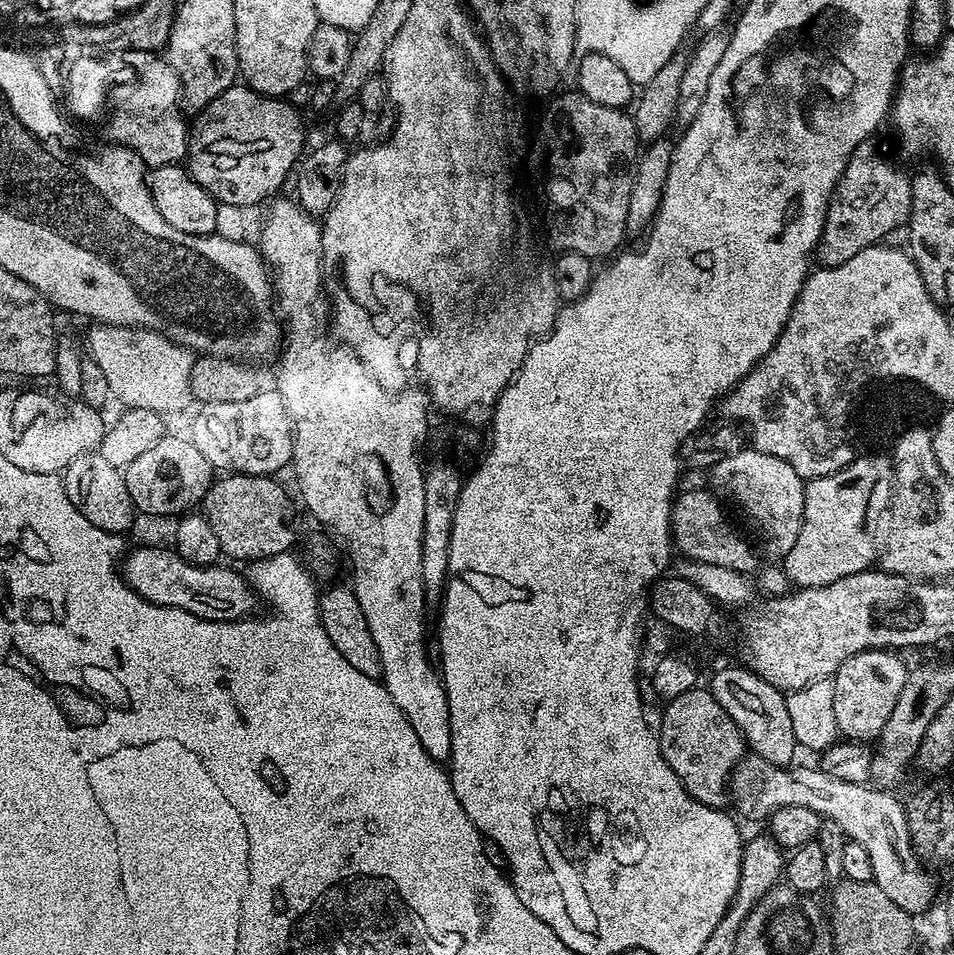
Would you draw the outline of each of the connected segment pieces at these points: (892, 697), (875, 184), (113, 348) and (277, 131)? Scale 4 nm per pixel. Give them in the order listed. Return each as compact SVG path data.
M877 650L854 654L831 677L834 686L834 722L841 737L852 742L872 742L879 737L886 718L894 711L898 694L906 686L909 665L899 660L892 650Z
M865 142L857 146L852 157L848 159L846 170L837 182L832 200L828 204L828 220L824 224L824 233L818 249L819 263L825 268L850 262L854 254L862 254L862 250L887 241L887 236L895 228L903 229L907 225L908 215L912 209L912 181L909 173L895 168L874 145L875 143Z
M99 322L91 327L87 355L98 362L98 370L102 370L106 382L110 382L112 396L120 399L125 409L141 408L169 414L180 412L187 404L193 403L190 390L190 370L194 359L192 349L183 348L153 328Z
M237 82L197 115L200 117L188 133L186 167L194 182L209 192L217 204L245 210L251 209L251 204L263 205L279 193L276 191L287 176L289 179L306 145L304 124L295 106L288 102L284 98L259 96Z

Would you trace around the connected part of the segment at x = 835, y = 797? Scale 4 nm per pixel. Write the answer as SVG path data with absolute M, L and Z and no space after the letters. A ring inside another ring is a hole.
M755 754L745 755L744 759L733 770L730 781L730 804L731 807L736 807L737 813L735 812L735 815L741 821L760 820L760 822L764 822L767 821L773 812L778 811L779 808L804 806L809 810L816 811L820 817L838 822L847 839L858 842L866 849L866 854L870 854L872 880L879 888L897 906L902 906L902 910L913 914L926 911L931 906L932 899L936 896L936 884L932 881L931 874L928 873L931 871L925 867L920 857L917 856L912 848L912 839L910 838L910 830L908 829L908 814L902 800L900 802L896 794L893 794L891 791L874 788L868 784L838 782L838 778L830 778L818 766L812 766L812 768L796 767L779 768L770 762L766 762L766 758L762 758L761 756Z

